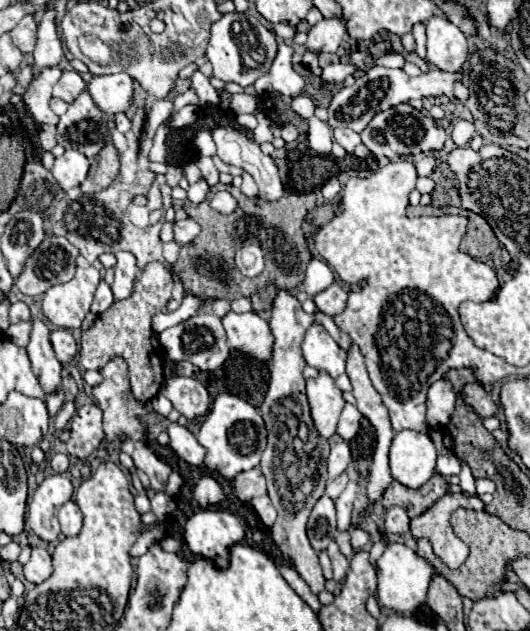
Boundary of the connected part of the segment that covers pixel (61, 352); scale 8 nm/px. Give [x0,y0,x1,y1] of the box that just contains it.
[50,329,78,363]

